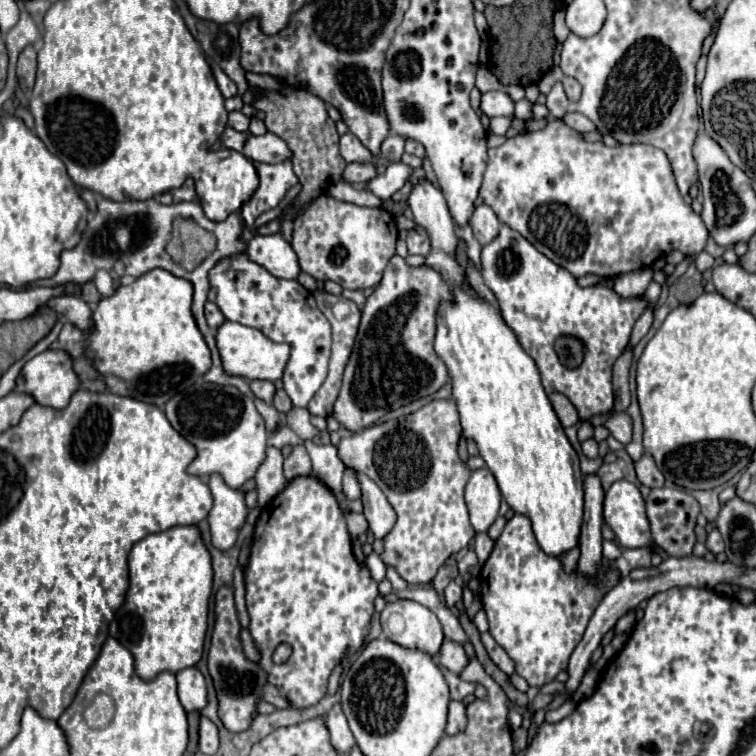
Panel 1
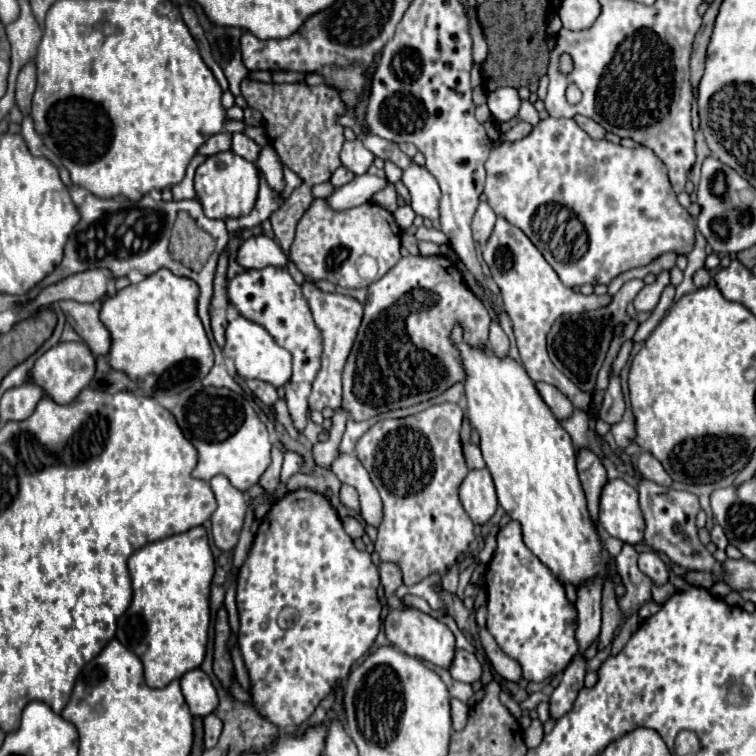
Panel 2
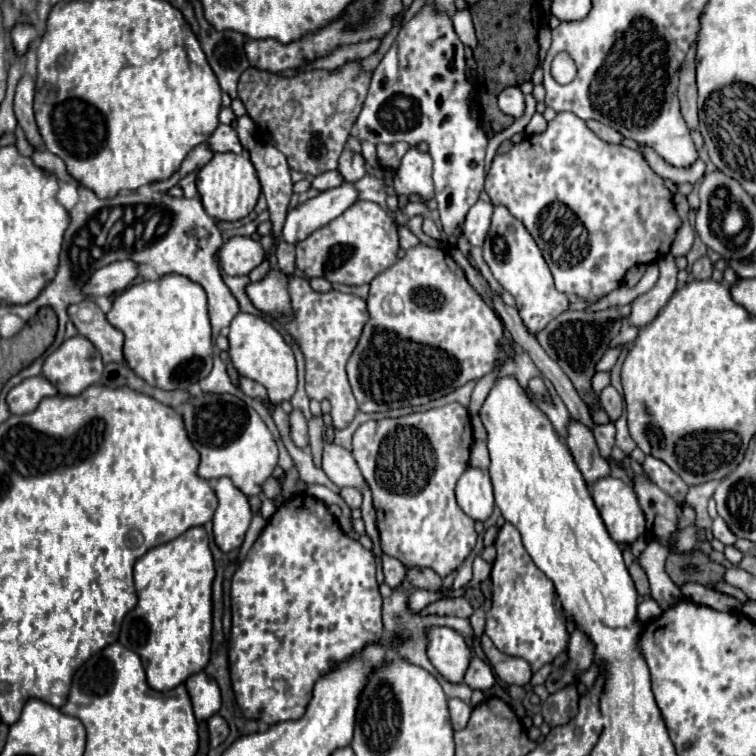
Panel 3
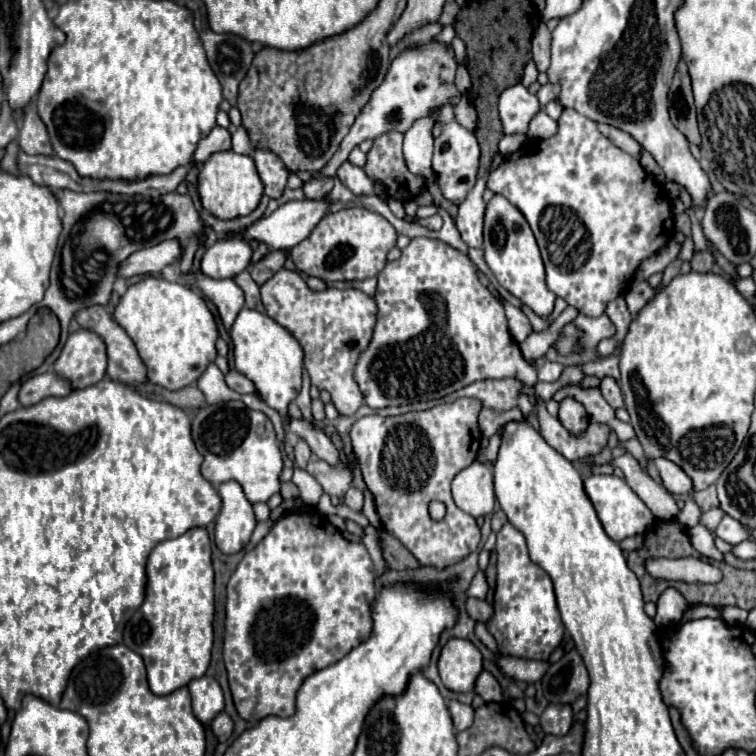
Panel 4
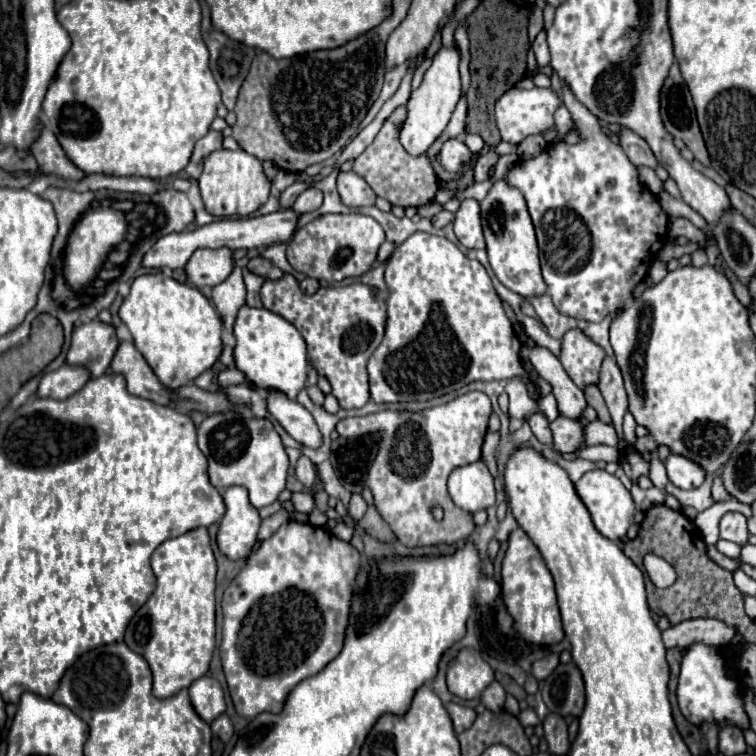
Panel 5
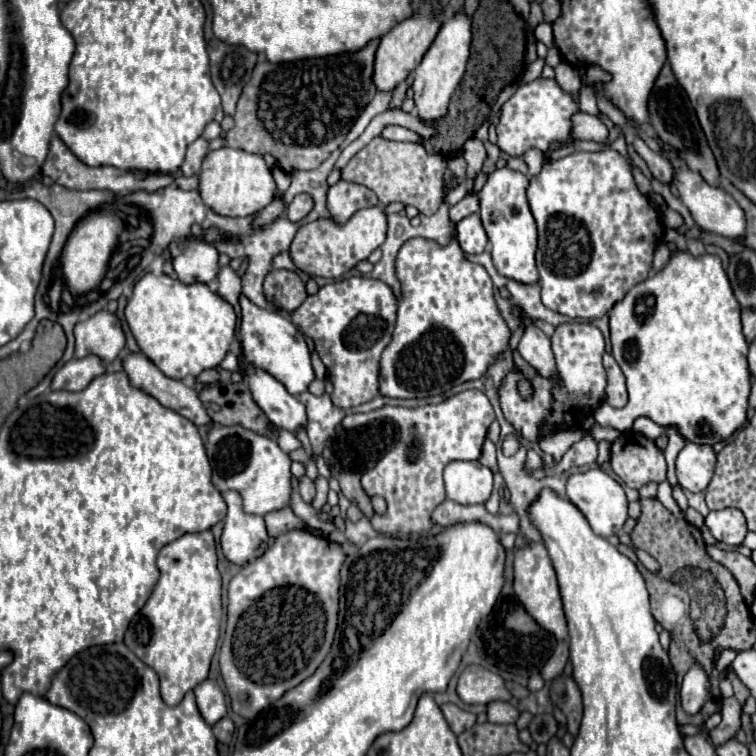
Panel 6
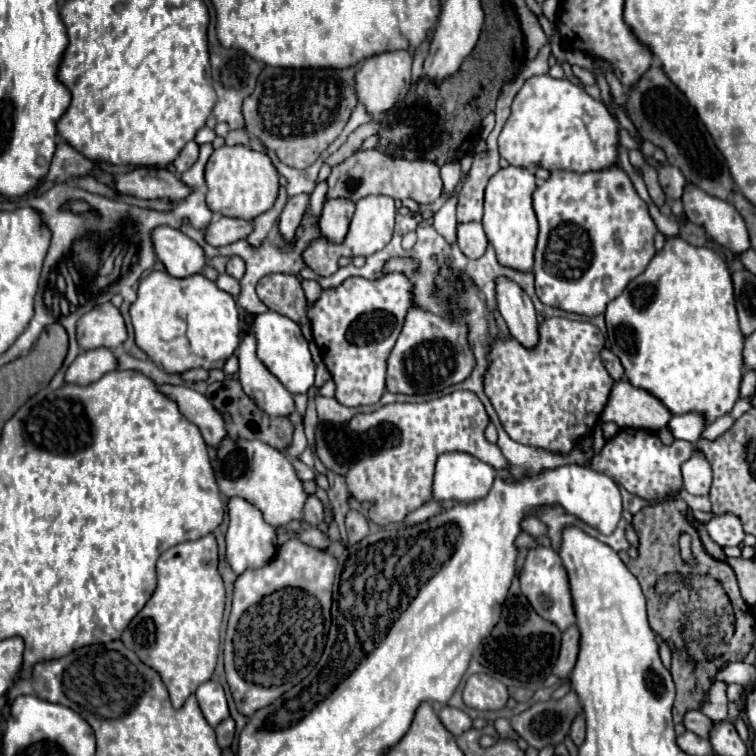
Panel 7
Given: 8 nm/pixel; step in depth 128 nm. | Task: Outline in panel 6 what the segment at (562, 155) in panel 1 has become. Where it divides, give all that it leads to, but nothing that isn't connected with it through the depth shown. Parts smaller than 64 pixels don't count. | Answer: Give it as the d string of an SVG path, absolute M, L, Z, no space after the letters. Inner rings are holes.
M560 62L554 68L554 72L556 72L556 82L560 84L560 88L564 88L564 92L568 92L576 100L576 104L578 104L580 88L582 88L582 80L578 76L578 70L574 66L566 64L566 62ZM616 150L572 152L560 160L550 160L538 176L530 178L528 202L538 224L536 264L540 272L542 302L546 308L570 316L596 320L612 310L628 290L650 276L652 256L658 240L664 236L660 212L638 190L630 164Z

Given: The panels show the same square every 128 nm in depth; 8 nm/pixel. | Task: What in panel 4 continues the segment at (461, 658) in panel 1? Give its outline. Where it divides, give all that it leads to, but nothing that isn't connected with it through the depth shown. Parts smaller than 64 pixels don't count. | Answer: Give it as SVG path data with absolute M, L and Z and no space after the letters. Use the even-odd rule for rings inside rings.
M482 670L480 676L476 678L476 684L474 684L474 692L480 694L486 702L500 702L502 700L502 690L500 690L500 684L496 682L496 678Z

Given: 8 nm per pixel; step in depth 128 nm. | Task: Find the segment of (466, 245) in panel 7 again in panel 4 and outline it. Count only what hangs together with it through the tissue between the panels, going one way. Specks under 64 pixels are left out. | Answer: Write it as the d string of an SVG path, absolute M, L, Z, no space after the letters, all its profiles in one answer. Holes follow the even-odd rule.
M478 178L474 190L458 208L456 226L458 226L462 240L470 248L483 248L484 212L486 212L483 193L485 188L486 180Z

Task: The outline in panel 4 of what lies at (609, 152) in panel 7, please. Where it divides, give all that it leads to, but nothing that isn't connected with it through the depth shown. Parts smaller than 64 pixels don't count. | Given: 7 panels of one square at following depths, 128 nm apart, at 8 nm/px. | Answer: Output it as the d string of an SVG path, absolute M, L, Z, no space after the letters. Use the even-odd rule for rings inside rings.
M516 84L500 94L498 110L504 134L526 134L530 120L540 110L540 102L522 84Z

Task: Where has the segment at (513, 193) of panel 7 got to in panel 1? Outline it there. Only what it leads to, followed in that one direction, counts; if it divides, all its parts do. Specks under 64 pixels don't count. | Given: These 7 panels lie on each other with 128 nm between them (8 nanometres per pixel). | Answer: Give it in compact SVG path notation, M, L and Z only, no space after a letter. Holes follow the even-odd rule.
M502 226L500 234L482 248L482 278L494 292L506 324L536 360L546 392L564 394L582 420L610 412L614 406L612 364L628 346L636 320L648 308L644 296L622 298L608 286L580 288L566 268L554 264L508 226ZM560 336L576 336L584 344L580 368L564 368L560 364L554 350L554 342Z

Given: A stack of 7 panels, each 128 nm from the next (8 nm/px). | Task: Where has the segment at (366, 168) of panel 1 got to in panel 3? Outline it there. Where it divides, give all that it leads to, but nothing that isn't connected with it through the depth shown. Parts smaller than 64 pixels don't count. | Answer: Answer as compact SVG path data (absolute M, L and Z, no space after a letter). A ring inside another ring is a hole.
M332 170L332 172L324 172L324 174L316 176L316 178L312 180L312 186L314 186L316 190L328 190L328 188L340 186L342 182L344 182L344 178L340 176L340 172L338 172L338 170Z

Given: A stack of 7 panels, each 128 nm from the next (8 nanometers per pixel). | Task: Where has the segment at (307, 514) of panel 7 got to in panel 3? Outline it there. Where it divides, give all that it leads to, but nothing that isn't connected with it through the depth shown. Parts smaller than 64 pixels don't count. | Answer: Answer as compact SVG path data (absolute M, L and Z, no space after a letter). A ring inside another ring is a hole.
M294 408L290 412L290 434L296 446L306 448L308 446L308 422L300 408Z

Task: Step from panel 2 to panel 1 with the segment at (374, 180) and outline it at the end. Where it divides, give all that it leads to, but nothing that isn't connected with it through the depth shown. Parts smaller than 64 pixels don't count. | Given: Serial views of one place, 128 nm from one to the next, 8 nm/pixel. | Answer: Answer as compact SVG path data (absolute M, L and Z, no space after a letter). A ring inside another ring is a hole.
M394 162L386 168L384 174L378 174L376 178L372 178L368 182L368 190L374 192L378 198L388 200L394 192L398 192L408 182L408 178L412 174L414 174L412 166L408 166L404 162Z

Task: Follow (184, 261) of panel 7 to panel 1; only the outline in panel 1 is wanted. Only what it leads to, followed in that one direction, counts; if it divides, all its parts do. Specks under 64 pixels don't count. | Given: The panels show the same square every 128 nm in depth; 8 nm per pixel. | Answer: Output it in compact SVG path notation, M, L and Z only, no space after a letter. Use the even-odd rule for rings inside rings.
M280 232L270 236L254 236L248 242L248 256L278 278L296 280L300 274L298 256Z

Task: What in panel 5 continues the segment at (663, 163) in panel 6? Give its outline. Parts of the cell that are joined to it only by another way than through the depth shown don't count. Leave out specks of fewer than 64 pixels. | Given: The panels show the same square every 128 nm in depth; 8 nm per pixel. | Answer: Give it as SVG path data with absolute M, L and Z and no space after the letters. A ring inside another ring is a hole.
M622 128L618 132L618 140L620 140L620 146L622 146L622 150L626 152L626 156L630 158L632 164L636 164L636 166L650 166L650 168L658 166L658 162L656 162L654 154L650 152L648 144L640 136L636 136L632 130Z

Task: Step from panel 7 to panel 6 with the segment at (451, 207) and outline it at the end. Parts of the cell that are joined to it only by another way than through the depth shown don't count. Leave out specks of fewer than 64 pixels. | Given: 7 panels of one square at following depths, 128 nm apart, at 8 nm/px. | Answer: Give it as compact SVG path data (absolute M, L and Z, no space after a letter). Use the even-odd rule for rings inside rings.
M426 238L406 240L396 256L394 268L402 294L398 298L398 318L392 340L380 358L380 394L390 398L426 398L438 396L440 388L446 392L456 384L482 378L506 352L512 336L496 306L488 272L480 264L466 260L458 242L440 246Z

